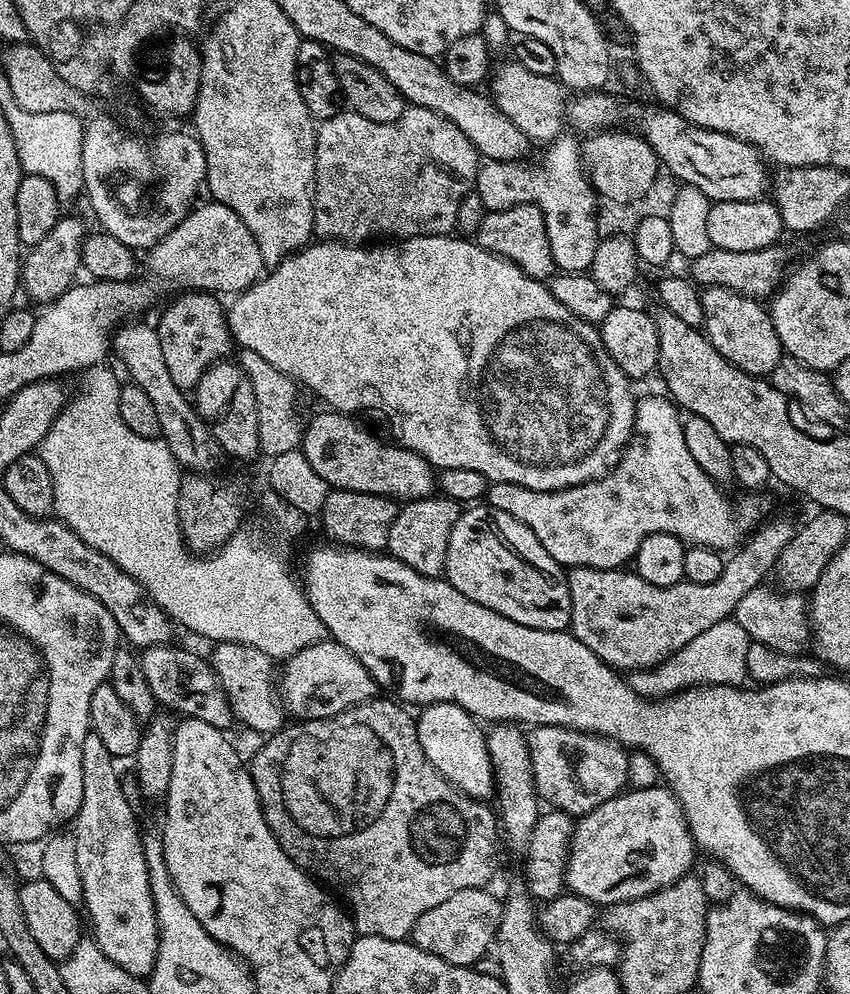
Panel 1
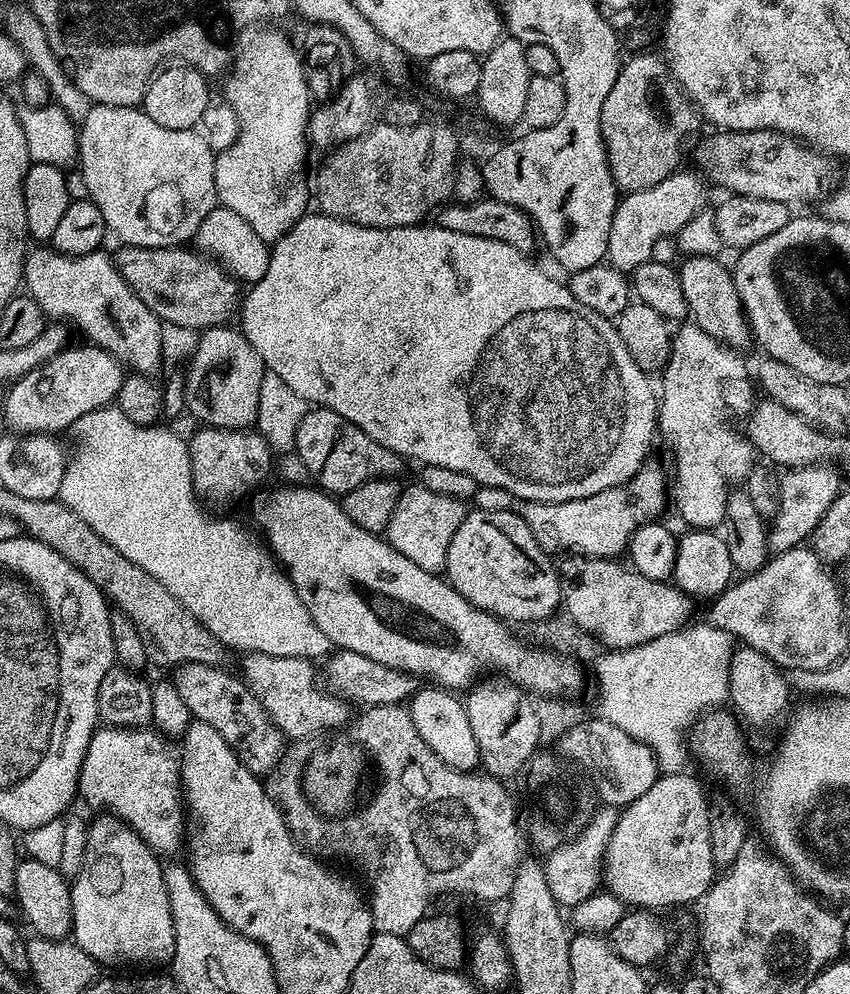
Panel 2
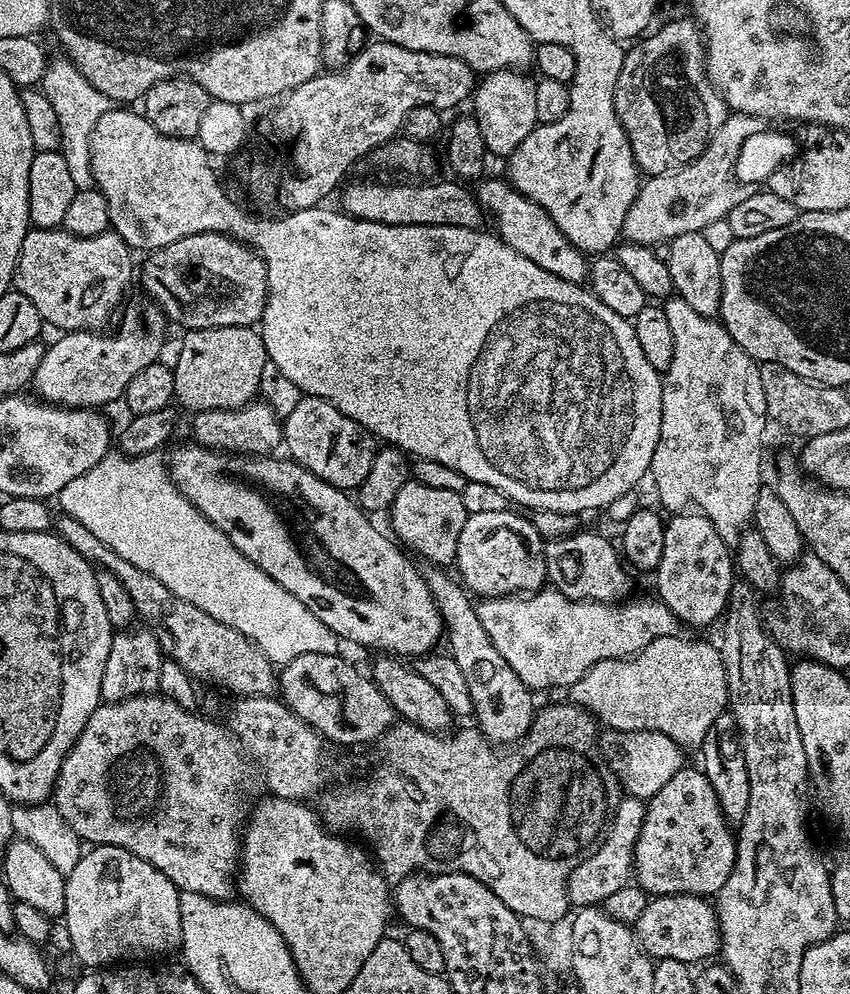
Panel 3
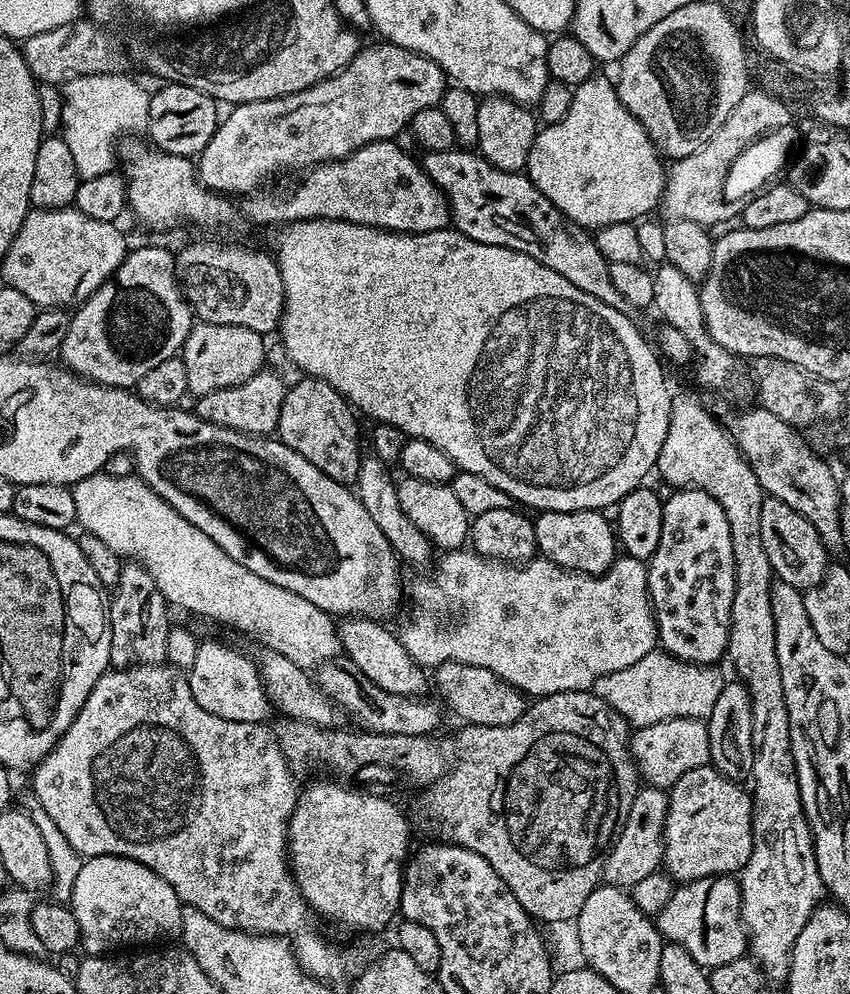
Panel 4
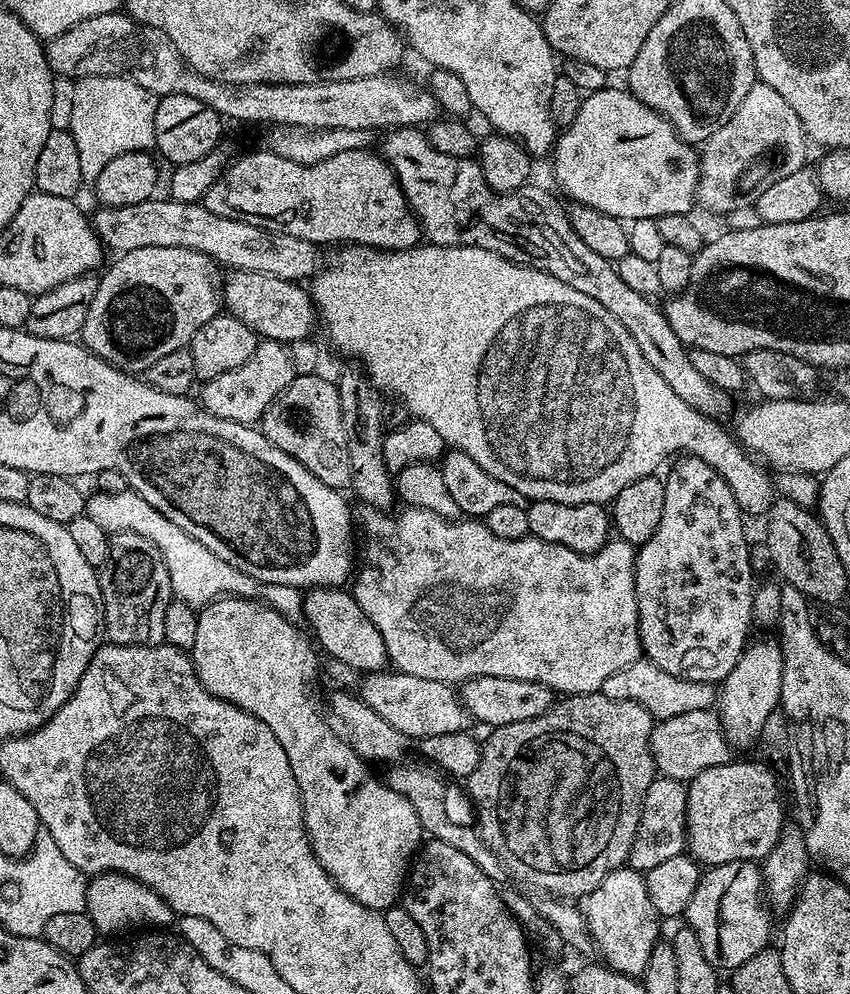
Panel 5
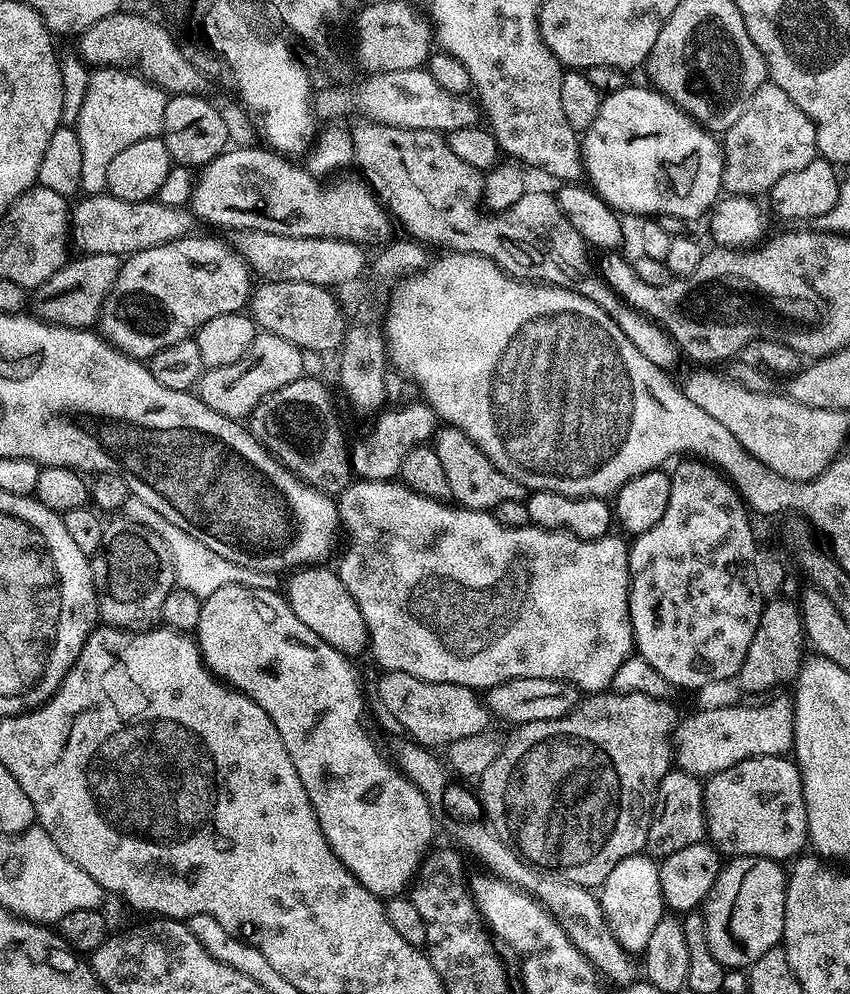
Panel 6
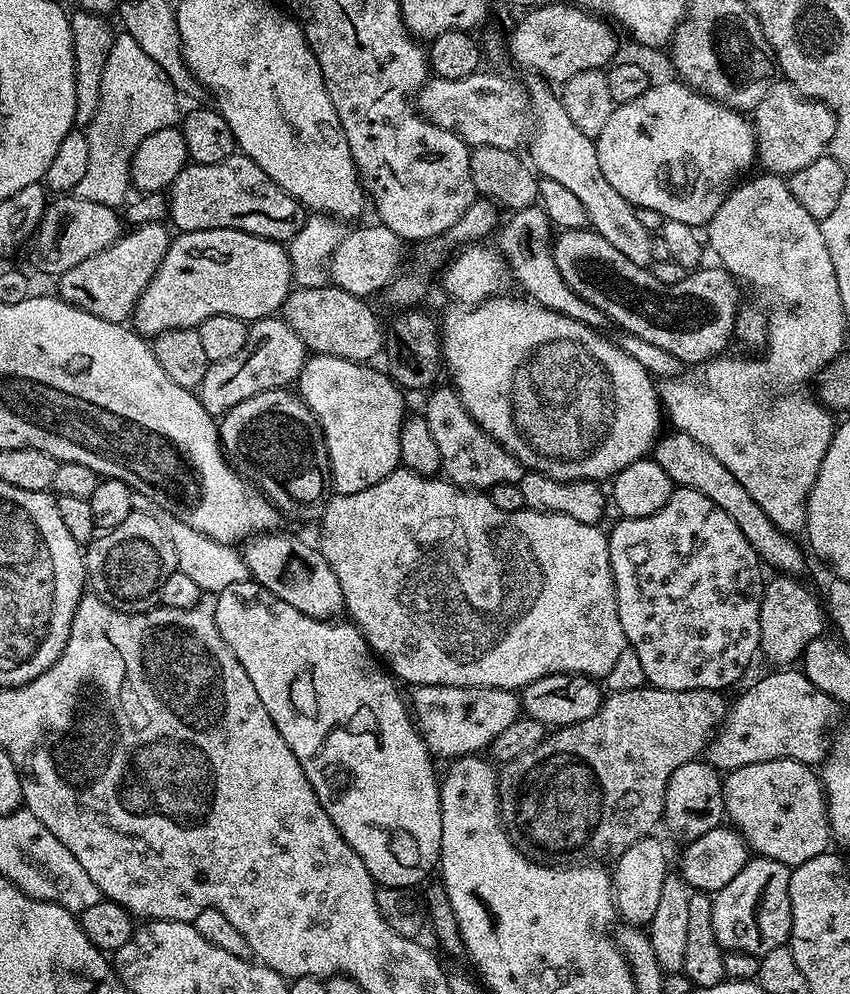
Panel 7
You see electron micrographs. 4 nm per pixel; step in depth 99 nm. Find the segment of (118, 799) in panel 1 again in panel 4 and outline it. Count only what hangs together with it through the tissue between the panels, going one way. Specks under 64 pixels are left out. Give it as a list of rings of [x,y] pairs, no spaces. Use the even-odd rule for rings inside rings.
[[[102,855],[92,856],[85,859],[79,868],[78,876],[74,880],[74,890],[71,892],[69,899],[69,905],[72,909],[73,914],[78,922],[80,930],[80,943],[81,949],[84,948],[84,952],[91,956],[107,955],[108,953],[123,949],[122,946],[130,946],[132,944],[140,944],[136,946],[146,946],[148,942],[164,938],[166,936],[177,935],[181,928],[183,907],[180,903],[180,899],[174,892],[174,888],[170,886],[164,878],[159,878],[158,874],[150,870],[149,867],[142,866],[141,863],[134,862],[133,859],[124,859],[121,856],[114,855]]]

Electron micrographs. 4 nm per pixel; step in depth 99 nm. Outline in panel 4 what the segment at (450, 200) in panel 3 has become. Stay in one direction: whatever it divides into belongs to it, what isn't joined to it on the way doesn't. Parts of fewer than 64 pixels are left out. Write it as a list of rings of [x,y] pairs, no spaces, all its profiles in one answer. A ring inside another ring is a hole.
[[[396,140],[370,142],[341,160],[309,168],[293,188],[245,195],[242,212],[258,224],[293,224],[299,220],[345,220],[387,232],[426,234],[452,224],[444,192],[425,174],[419,159],[407,156]]]

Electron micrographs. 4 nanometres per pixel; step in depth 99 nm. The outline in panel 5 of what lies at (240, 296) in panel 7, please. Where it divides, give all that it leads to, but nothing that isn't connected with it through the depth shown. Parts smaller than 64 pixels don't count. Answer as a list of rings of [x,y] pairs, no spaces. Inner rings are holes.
[[[142,246],[142,250],[119,253],[115,259],[112,265],[109,263],[103,269],[104,277],[99,277],[94,302],[90,302],[90,310],[86,310],[86,322],[79,339],[88,351],[107,364],[129,374],[143,374],[158,362],[158,358],[191,345],[197,330],[221,311],[222,292],[218,284],[208,277],[214,269],[213,260],[189,248]]]

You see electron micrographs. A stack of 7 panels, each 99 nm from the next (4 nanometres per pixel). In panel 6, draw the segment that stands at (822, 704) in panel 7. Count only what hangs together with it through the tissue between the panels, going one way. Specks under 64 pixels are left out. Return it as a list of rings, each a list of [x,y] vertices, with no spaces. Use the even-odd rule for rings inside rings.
[[[773,695],[765,704],[728,704],[725,708],[704,708],[686,720],[681,719],[674,737],[674,764],[679,771],[707,778],[755,756],[783,756],[793,751],[794,712],[791,699]]]

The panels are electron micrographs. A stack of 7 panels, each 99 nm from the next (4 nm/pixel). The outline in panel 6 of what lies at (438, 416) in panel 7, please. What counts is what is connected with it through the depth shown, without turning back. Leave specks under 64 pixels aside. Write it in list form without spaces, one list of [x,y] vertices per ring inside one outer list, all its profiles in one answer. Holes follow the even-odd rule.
[[[451,426],[441,427],[434,437],[434,447],[450,482],[450,497],[459,507],[475,512],[492,512],[501,502],[525,499],[526,490],[522,482],[510,478],[510,474],[502,474],[502,470],[498,470],[498,466],[494,466],[494,462],[482,454],[480,447],[462,434],[462,430]]]

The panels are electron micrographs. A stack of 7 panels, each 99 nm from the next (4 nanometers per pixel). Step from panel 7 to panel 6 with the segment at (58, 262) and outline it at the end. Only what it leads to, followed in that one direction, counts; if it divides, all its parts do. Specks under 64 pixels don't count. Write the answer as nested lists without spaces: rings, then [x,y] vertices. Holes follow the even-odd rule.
[[[107,194],[85,195],[80,199],[70,212],[70,240],[76,243],[75,251],[86,256],[114,254],[127,258],[134,252],[174,242],[193,231],[194,217],[187,207],[170,208],[152,200],[122,202],[122,198]]]

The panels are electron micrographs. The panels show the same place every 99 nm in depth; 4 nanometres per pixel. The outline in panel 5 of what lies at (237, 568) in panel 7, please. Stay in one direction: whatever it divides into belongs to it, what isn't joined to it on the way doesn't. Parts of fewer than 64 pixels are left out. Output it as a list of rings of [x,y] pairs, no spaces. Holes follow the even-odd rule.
[[[129,490],[118,494],[106,494],[97,491],[95,495],[87,497],[86,515],[94,518],[94,522],[98,522],[98,526],[102,526],[110,534],[133,532],[142,534],[142,538],[150,538],[150,542],[158,546],[162,562],[166,562],[166,570],[170,570],[170,586],[175,599],[199,610],[221,596],[242,596],[269,604],[271,608],[278,610],[278,614],[290,621],[295,621],[301,615],[301,589],[281,584],[264,584],[258,578],[230,566],[230,562],[222,562],[222,558],[218,558],[214,550],[206,550],[206,546],[190,538],[190,534],[186,534],[182,526],[174,526],[174,522],[170,522],[166,514],[158,514],[158,510],[154,510],[154,506],[150,506],[150,502],[146,502],[146,498],[142,498],[137,492]]]

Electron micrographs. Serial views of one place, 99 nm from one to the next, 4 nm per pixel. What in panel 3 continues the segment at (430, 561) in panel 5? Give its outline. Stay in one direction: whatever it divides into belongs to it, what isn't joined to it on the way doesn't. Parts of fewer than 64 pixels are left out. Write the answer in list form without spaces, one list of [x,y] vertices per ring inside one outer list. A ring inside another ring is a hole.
[[[548,586],[531,594],[481,599],[476,604],[476,613],[486,634],[490,634],[490,642],[498,646],[498,654],[510,662],[510,670],[522,678],[526,687],[567,689],[598,662],[624,660],[650,646],[654,638],[677,635],[675,623],[663,624],[656,620],[660,612],[665,611],[659,598],[632,599],[623,602],[572,600]]]

